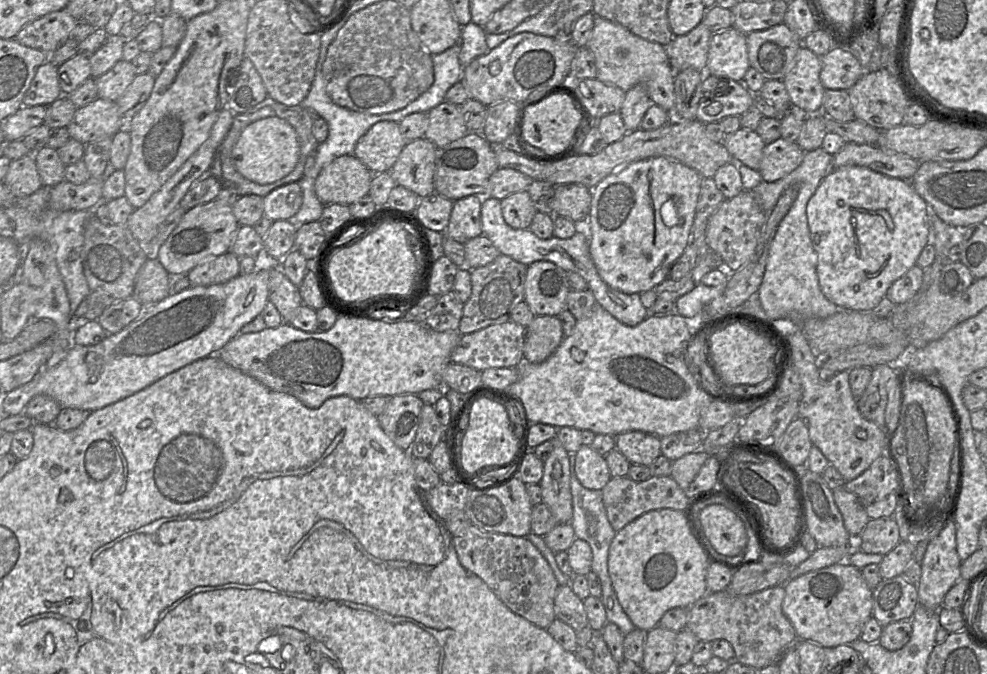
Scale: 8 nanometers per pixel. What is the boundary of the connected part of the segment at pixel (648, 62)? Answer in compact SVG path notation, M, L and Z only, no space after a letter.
M596 15L592 35L586 46L595 57L596 78L618 86L625 92L636 85L643 85L652 103L673 114L676 71L670 63L665 46L643 39L621 24Z

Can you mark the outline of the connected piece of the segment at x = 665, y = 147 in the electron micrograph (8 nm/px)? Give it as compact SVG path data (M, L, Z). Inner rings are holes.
M672 118L666 125L654 129L627 132L621 139L609 143L596 154L577 154L551 164L543 164L543 180L554 186L578 183L593 189L606 176L629 163L650 157L664 156L674 159L694 170L701 176L713 178L723 165L733 161L722 142L711 140L705 130L705 124L696 120Z

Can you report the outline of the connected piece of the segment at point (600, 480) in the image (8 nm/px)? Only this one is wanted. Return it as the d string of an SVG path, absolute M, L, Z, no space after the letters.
M586 445L575 453L575 472L581 485L589 490L602 490L612 478L605 456Z

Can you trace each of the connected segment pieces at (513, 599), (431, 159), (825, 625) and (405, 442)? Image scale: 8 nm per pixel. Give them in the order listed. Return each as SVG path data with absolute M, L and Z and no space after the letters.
M470 525L463 534L453 536L452 542L461 565L480 577L512 612L544 629L556 618L554 598L559 583L547 560L526 537L487 532Z
M425 138L407 142L389 171L396 185L401 185L420 198L433 192L437 147Z
M846 561L789 580L784 584L784 590L782 611L795 629L797 638L816 643L823 648L848 645L859 639L866 623L872 617L873 591L863 579L861 569Z
M415 394L396 395L377 416L384 433L402 450L409 451L414 441L423 404Z

